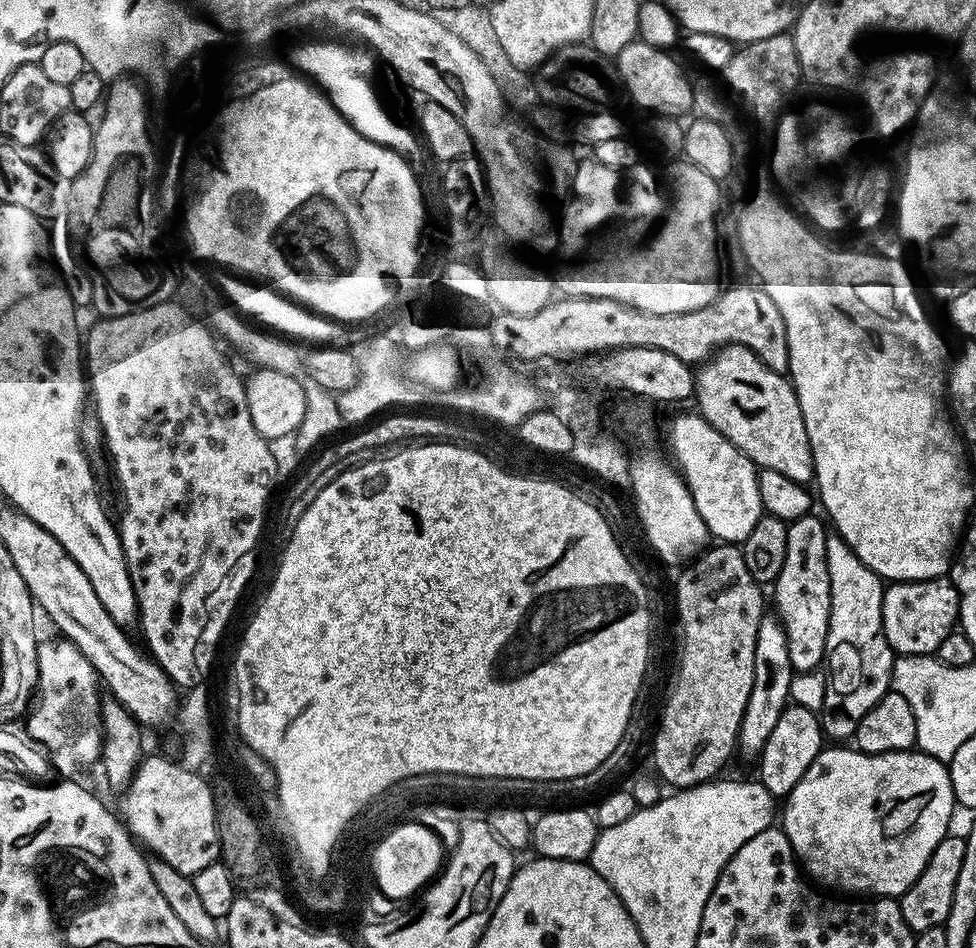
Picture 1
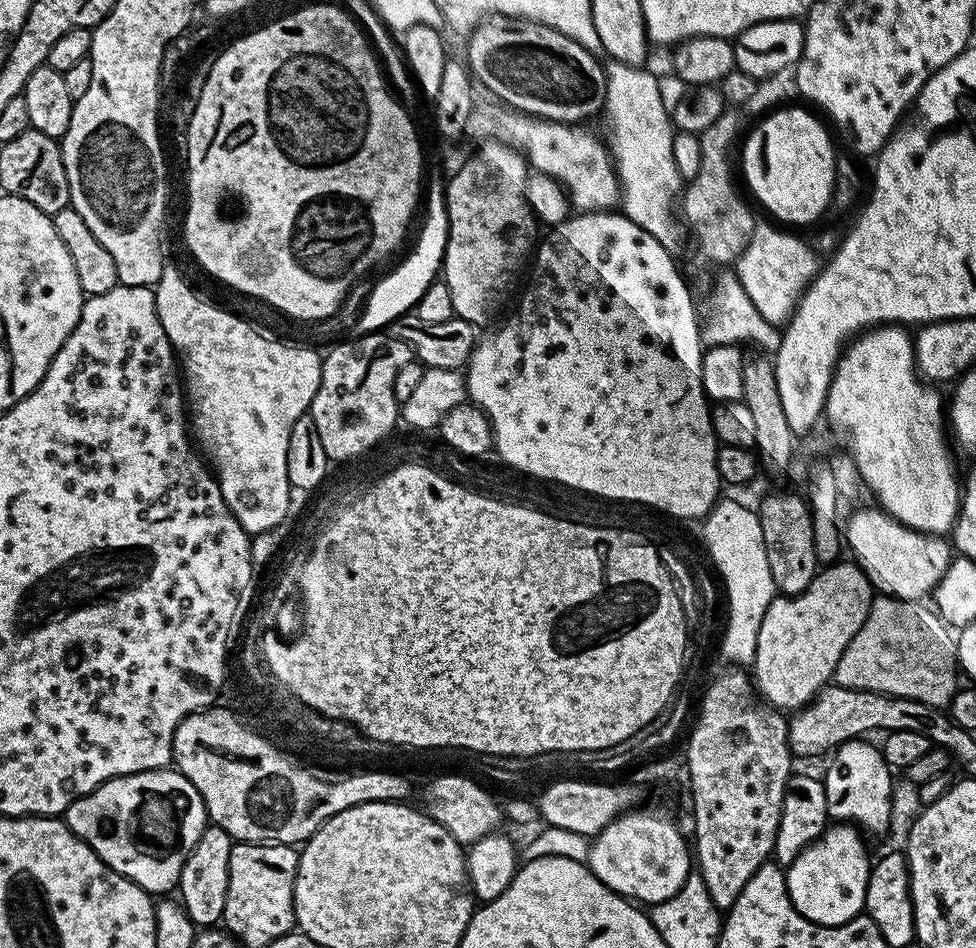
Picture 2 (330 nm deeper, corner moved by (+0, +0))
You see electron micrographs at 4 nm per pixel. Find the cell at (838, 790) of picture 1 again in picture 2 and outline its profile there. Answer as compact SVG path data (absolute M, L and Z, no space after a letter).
M847 822L833 823L813 844L806 846L792 864L787 865L788 896L792 905L810 922L837 928L864 912L866 882L873 861L868 860L868 848L863 838L857 827Z

